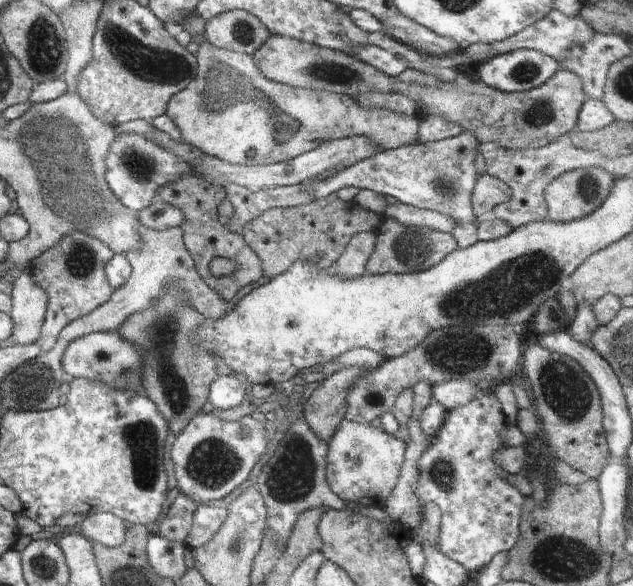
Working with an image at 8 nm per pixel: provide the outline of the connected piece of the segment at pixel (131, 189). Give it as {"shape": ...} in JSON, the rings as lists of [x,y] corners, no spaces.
{"shape":[[[132,132],[120,134],[113,140],[106,157],[105,167],[105,179],[110,190],[126,210],[134,213],[148,206],[148,203],[154,202],[158,187],[179,179],[182,175],[198,177],[197,173],[188,169],[193,168],[193,165]]]}

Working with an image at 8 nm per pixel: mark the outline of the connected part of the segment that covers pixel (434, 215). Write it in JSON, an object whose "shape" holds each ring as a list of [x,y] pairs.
{"shape":[[[398,201],[385,206],[382,218],[394,219],[407,227],[428,227],[447,233],[452,233],[455,225],[455,222],[445,214],[419,209]]]}

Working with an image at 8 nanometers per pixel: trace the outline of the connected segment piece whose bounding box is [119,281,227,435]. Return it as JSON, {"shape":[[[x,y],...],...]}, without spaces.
{"shape":[[[174,281],[161,288],[161,295],[153,307],[131,314],[119,328],[121,336],[141,352],[144,394],[158,407],[175,435],[203,411],[210,385],[227,371],[216,354],[192,341],[204,322],[205,316],[191,303],[181,284]]]}

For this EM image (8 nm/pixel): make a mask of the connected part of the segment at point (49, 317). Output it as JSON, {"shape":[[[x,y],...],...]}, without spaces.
{"shape":[[[79,229],[64,235],[54,246],[29,262],[28,270],[47,298],[41,338],[36,342],[41,352],[52,350],[58,335],[68,324],[108,302],[114,290],[106,278],[105,266],[113,255],[112,249],[101,240]]]}

